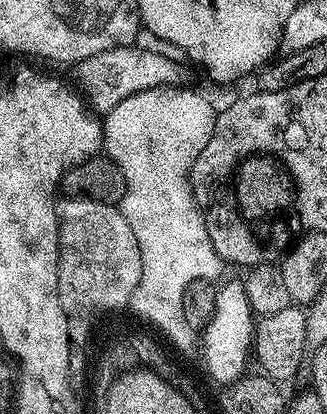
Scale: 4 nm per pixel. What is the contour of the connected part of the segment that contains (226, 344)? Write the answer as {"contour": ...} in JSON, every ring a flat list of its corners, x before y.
{"contour":[[236,279,228,285,223,285,215,293,215,314,211,322,201,333,201,353,203,361,207,364,207,373,215,381,220,381,226,387,238,377,244,376,247,357,253,353,253,338,257,324,256,314,251,312,249,299,245,295,242,280]]}

